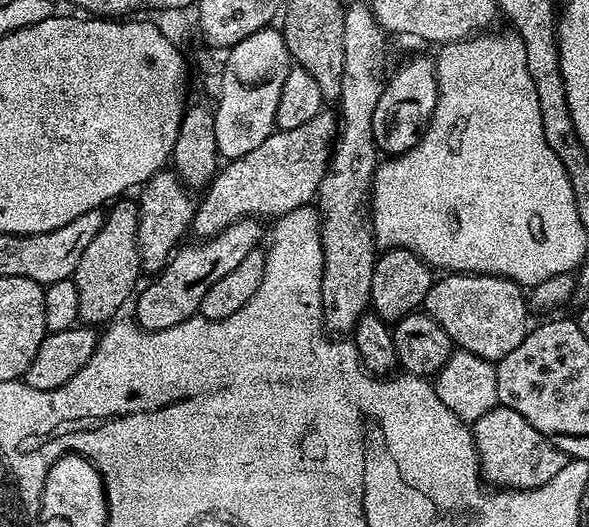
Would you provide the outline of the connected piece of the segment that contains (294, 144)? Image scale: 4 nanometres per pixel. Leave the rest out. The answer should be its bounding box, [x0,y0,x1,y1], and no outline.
[191,110,337,238]

